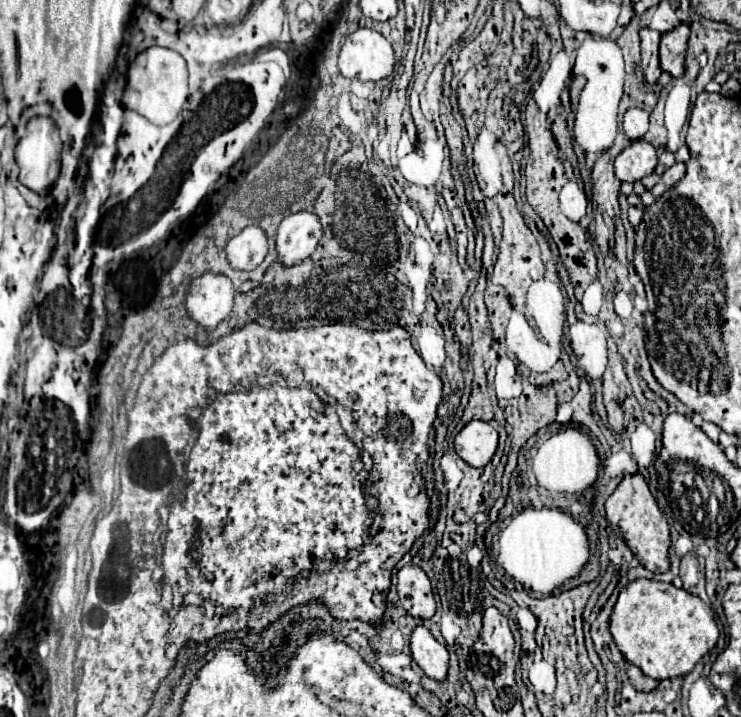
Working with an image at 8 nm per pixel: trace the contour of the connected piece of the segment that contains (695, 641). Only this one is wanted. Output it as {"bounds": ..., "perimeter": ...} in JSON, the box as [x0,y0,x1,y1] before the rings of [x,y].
{"bounds":[610,579,720,681],"perimeter":[[[638,579],[620,591],[610,631],[624,657],[656,681],[688,675],[720,635],[712,609],[700,597],[672,583],[650,579]]]}

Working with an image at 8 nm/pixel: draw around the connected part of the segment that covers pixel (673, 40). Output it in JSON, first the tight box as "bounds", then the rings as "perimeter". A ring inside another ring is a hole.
{"bounds":[660,25,688,77],"perimeter":[[[678,25],[676,29],[668,31],[660,39],[660,67],[662,71],[668,71],[672,77],[684,75],[684,59],[686,59],[686,47],[688,47],[688,25]]]}

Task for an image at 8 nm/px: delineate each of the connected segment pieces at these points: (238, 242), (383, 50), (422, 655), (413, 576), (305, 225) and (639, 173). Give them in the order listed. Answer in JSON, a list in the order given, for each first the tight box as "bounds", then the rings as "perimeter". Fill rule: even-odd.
[{"bounds":[226,225,268,271],"perimeter":[[[248,225],[234,237],[230,237],[226,245],[226,255],[230,265],[240,271],[252,271],[258,267],[268,253],[266,233],[258,225]]]},{"bounds":[338,27,394,81],"perimeter":[[[362,27],[350,33],[340,49],[338,67],[344,77],[380,81],[394,71],[394,51],[384,35]]]},{"bounds":[410,625,448,681],"perimeter":[[[418,625],[410,637],[412,657],[420,665],[420,669],[434,681],[444,681],[448,673],[448,651],[446,647],[432,637],[432,633]]]},{"bounds":[398,565,436,619],"perimeter":[[[406,565],[398,571],[398,595],[402,607],[416,619],[430,619],[436,613],[430,579],[416,565]]]},{"bounds":[276,211,322,265],"perimeter":[[[296,211],[286,215],[278,227],[276,235],[276,251],[278,259],[284,265],[302,263],[310,257],[320,243],[322,223],[320,217],[312,211]]]},{"bounds":[614,139,656,181],"perimeter":[[[638,139],[632,141],[614,161],[614,169],[616,169],[616,177],[620,181],[640,181],[642,177],[654,173],[656,167],[656,149],[652,143]]]}]

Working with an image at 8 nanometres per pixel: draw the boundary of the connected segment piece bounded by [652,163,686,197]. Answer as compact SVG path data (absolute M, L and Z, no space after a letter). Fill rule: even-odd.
M674 163L674 165L672 165L672 167L662 175L660 183L652 189L652 195L658 197L658 195L662 195L664 191L668 191L674 183L678 183L678 181L682 179L684 173L686 173L686 165L684 165L684 163Z

